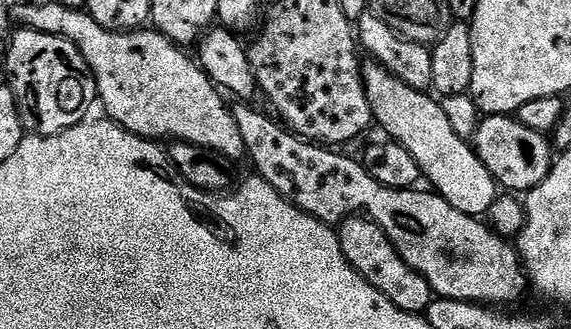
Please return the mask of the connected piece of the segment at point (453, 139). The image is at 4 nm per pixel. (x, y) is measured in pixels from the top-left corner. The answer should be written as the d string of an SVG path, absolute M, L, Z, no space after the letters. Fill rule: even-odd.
M370 60L367 63L362 66L362 83L377 129L382 129L389 141L398 142L412 154L421 177L426 182L430 181L427 183L434 193L448 200L452 208L460 208L460 212L475 216L489 215L500 196L500 187L478 159L473 145L452 130L451 121L444 114L439 99L429 98L431 95L427 91L404 84L379 62Z

